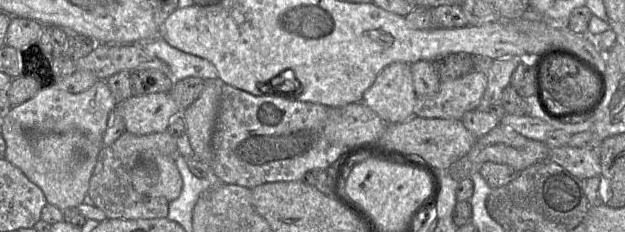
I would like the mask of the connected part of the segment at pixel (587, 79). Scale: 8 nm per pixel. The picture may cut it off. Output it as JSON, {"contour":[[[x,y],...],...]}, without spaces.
{"contour":[[[566,56],[545,58],[540,65],[539,78],[549,96],[570,110],[589,106],[599,91],[597,77]]]}

